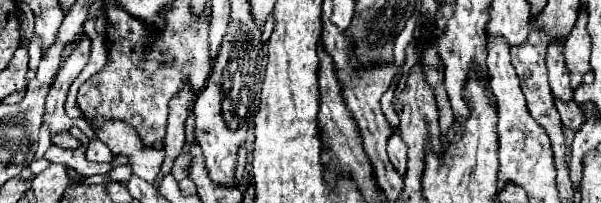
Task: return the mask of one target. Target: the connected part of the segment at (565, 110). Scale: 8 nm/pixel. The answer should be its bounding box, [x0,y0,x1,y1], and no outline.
[555,98,583,132]

